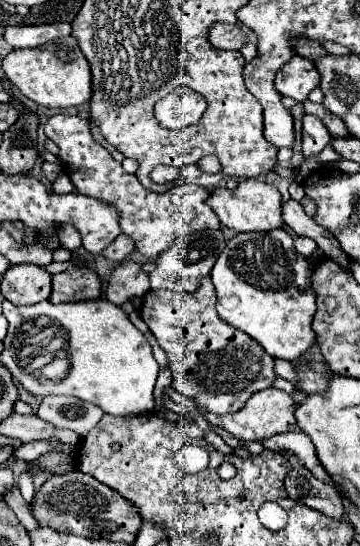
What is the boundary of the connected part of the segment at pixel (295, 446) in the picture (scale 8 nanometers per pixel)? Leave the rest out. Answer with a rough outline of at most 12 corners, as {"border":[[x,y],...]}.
{"border":[[289,431],[261,441],[265,449],[291,451],[321,481],[335,485],[321,467],[311,439]]}

